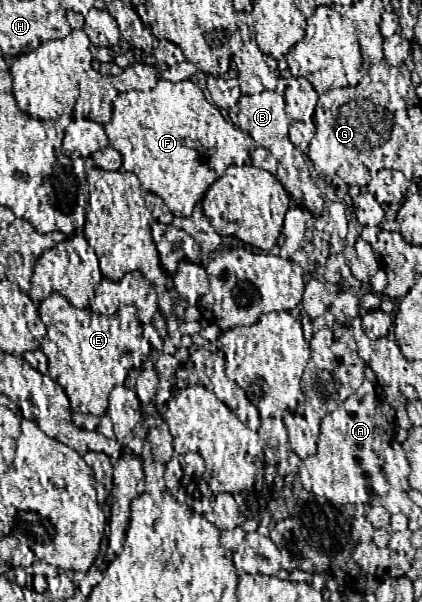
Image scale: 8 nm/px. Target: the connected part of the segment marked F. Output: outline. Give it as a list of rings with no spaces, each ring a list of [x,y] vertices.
[[[158,78],[156,86],[148,92],[130,90],[118,94],[112,104],[112,116],[104,124],[104,132],[108,144],[122,156],[122,170],[130,172],[140,182],[140,188],[144,192],[158,196],[164,208],[180,218],[192,214],[194,204],[204,196],[208,186],[224,174],[230,164],[244,164],[252,148],[250,136],[240,132],[220,114],[220,110],[210,106],[204,100],[200,88],[190,80],[168,82]]]

